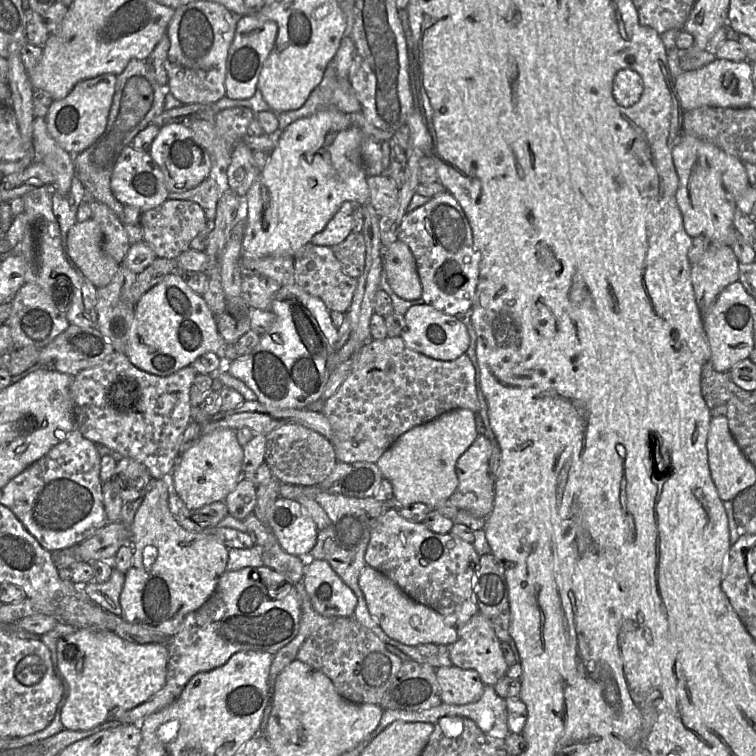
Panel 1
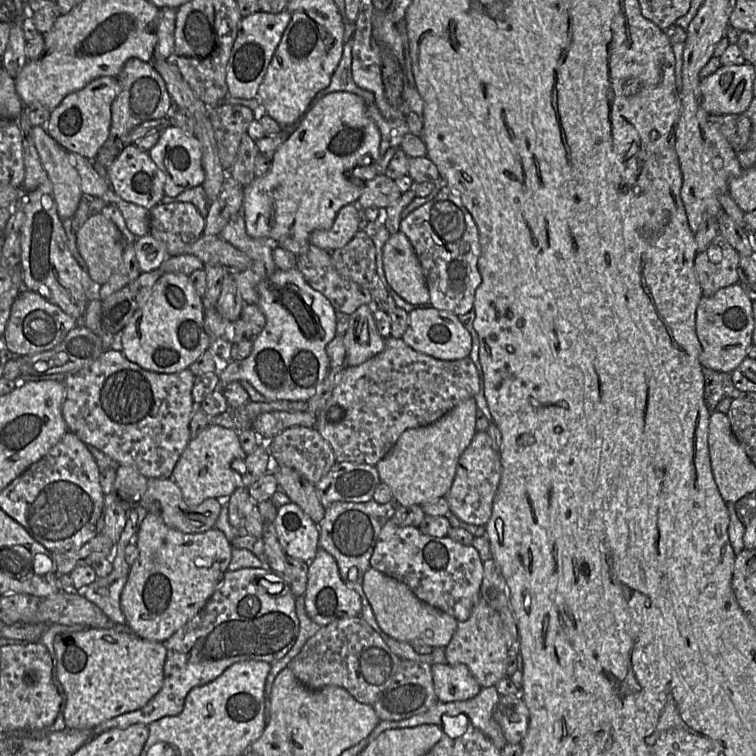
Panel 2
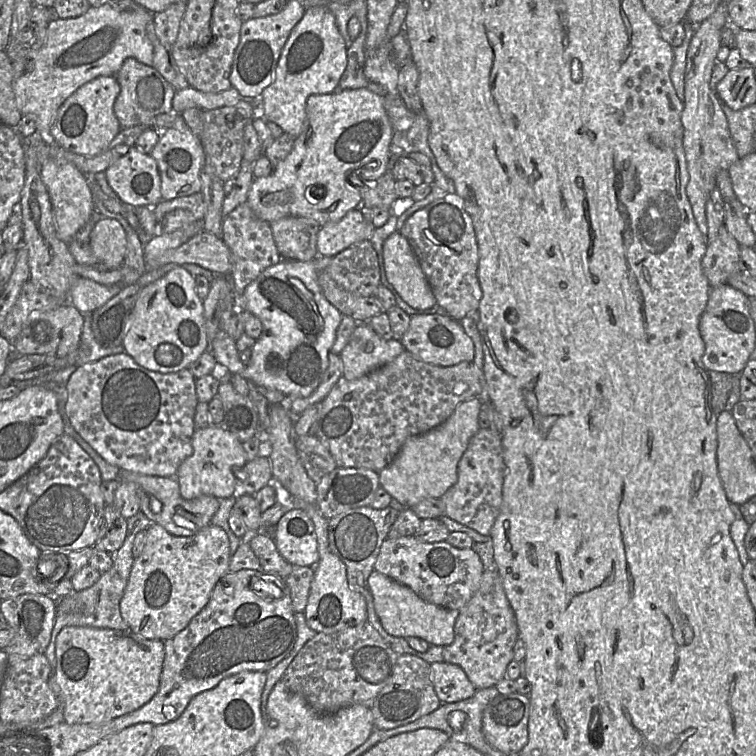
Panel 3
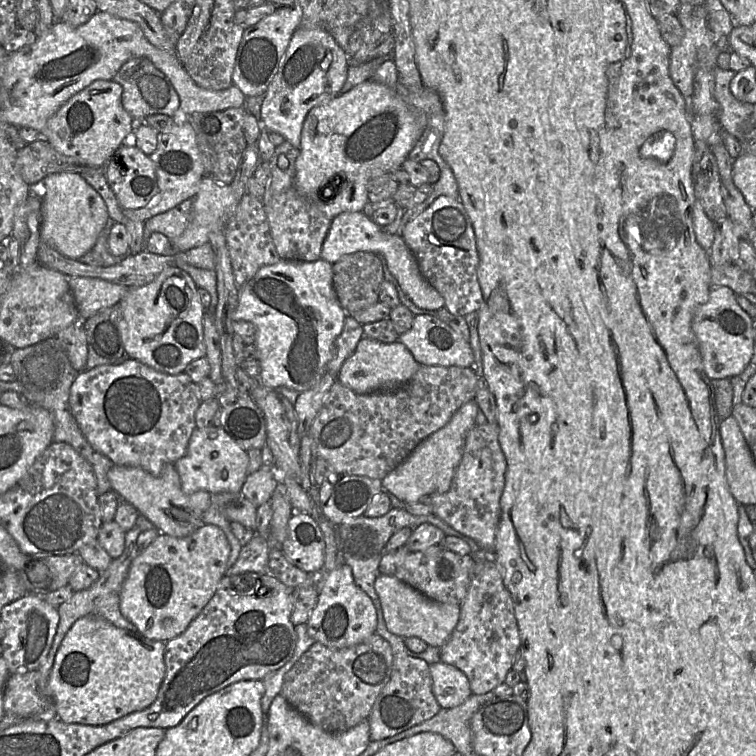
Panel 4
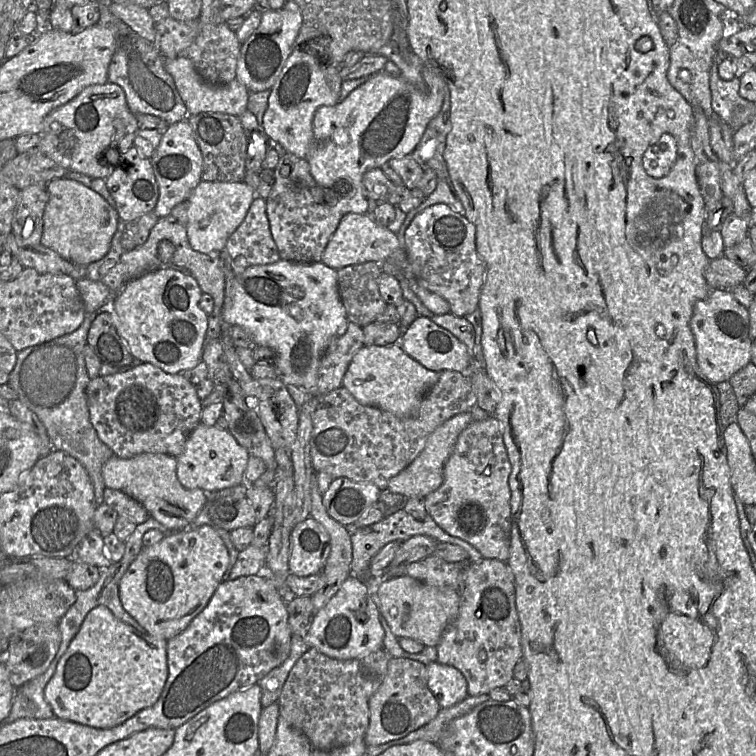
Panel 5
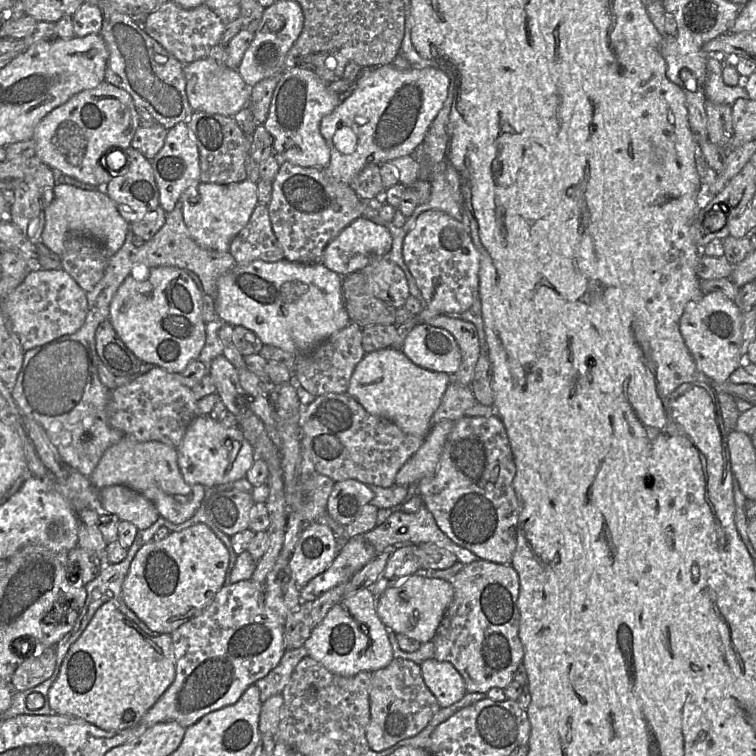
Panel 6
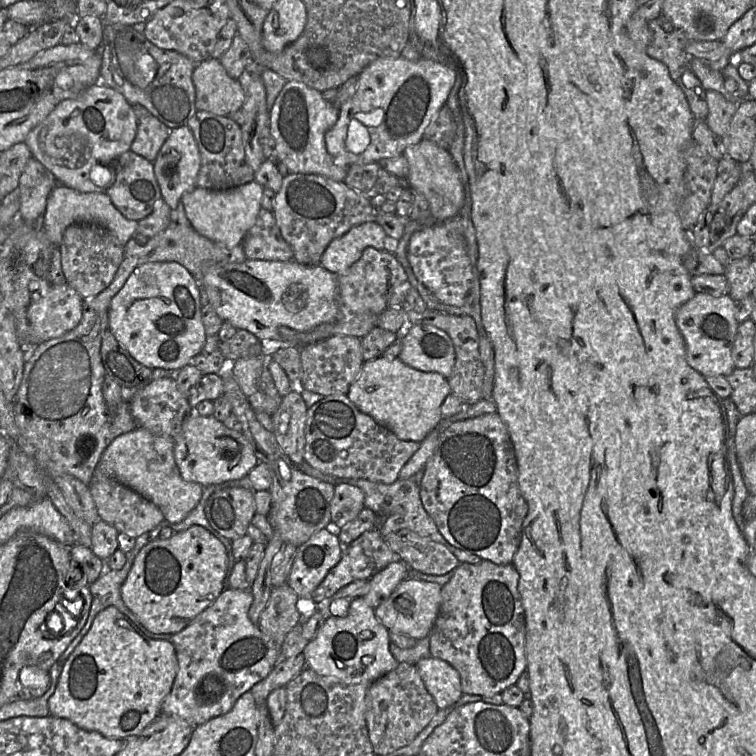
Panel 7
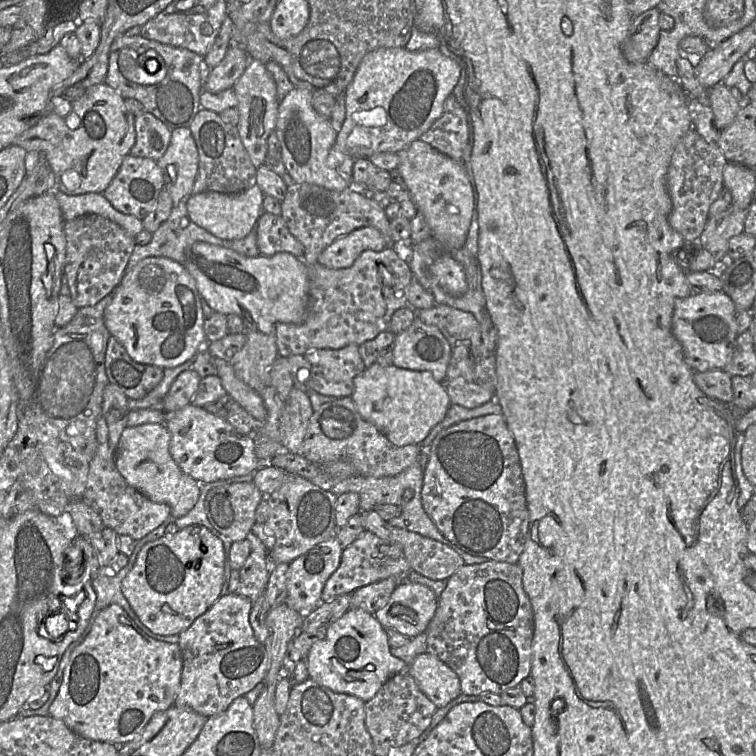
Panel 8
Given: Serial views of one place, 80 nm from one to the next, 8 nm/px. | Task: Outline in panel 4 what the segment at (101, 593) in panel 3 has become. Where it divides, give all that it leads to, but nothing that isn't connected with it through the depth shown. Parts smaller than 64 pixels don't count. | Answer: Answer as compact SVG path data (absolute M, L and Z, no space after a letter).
M139 514L139 516L135 521L134 526L128 532L126 532L125 549L122 555L118 558L112 559L110 565L104 571L100 572L98 580L90 588L82 591L75 591L72 597L68 601L62 603L58 607L60 620L52 647L49 651L45 663L41 665L39 669L37 669L38 671L40 671L39 692L45 695L45 697L48 700L49 706L50 706L50 698L49 698L48 678L50 676L50 673L54 665L56 653L66 633L70 630L70 628L77 620L85 616L92 615L105 619L119 628L136 629L136 627L131 622L129 622L121 613L120 593L123 583L126 579L128 570L133 560L139 554L139 550L137 547L137 538L141 532L152 528L155 528L154 524L147 517Z

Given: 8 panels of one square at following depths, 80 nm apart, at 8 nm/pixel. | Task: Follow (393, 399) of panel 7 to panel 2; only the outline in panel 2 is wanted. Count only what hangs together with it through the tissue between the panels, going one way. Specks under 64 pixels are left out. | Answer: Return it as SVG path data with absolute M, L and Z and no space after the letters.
M362 305L349 315L344 346L347 367L358 366L384 349L385 339L377 330L374 307Z

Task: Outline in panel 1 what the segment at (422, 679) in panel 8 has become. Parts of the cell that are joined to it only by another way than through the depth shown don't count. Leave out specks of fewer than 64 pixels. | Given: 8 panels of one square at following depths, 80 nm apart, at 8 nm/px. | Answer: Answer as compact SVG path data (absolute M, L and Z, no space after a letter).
M441 666L436 669L436 679L443 703L462 705L476 702L484 692L485 684L474 669Z

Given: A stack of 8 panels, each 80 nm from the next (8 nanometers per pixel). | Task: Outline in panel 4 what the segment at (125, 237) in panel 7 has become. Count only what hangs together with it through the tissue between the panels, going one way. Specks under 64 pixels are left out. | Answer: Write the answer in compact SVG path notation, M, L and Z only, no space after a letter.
M59 172L50 174L32 192L42 198L41 242L60 254L78 260L96 244L106 229L110 217L100 194L80 174Z

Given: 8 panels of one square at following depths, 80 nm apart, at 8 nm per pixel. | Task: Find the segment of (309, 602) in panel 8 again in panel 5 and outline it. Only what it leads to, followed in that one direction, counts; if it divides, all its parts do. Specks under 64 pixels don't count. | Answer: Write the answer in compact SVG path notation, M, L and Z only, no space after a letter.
M311 516L291 531L289 571L299 577L320 573L330 553L326 529Z

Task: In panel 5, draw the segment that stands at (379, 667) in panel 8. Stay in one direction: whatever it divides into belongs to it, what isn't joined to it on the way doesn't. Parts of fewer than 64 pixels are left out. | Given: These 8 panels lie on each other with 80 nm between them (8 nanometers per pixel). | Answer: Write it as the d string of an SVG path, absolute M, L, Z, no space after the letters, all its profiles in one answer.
M350 574L342 583L338 592L321 609L315 612L310 628L304 637L309 648L315 648L320 653L334 659L361 659L383 648L384 630L379 619L379 611L368 593L366 585Z

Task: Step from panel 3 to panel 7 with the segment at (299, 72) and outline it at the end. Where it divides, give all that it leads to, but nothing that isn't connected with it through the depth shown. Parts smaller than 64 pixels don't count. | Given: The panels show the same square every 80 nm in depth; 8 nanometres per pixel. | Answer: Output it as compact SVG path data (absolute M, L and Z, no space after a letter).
M287 81L270 110L268 128L276 143L275 159L283 162L289 173L318 174L334 181L344 181L349 167L335 165L325 143L325 133L336 124L338 115L339 110L326 101L320 91L299 81Z

